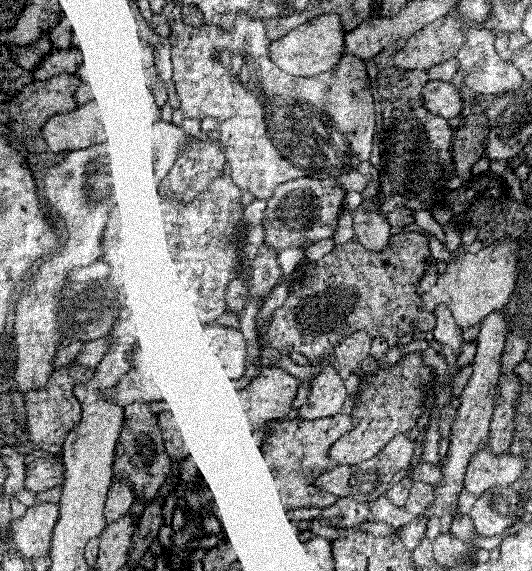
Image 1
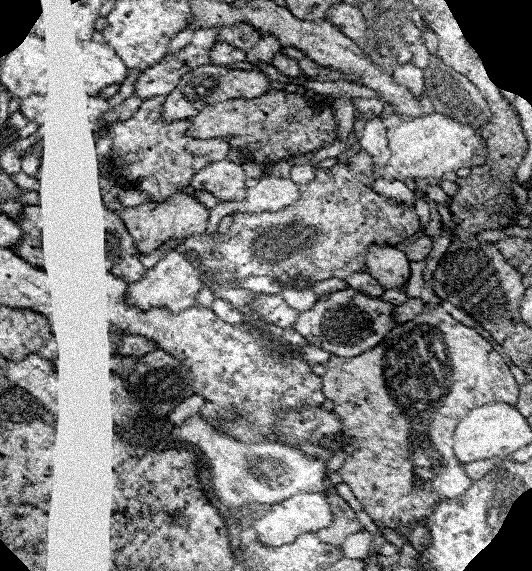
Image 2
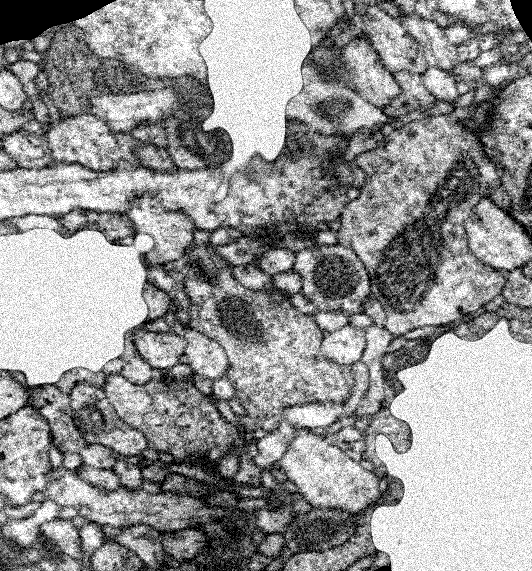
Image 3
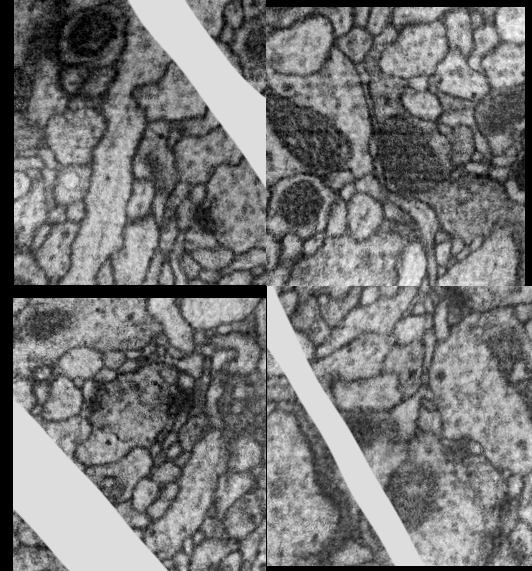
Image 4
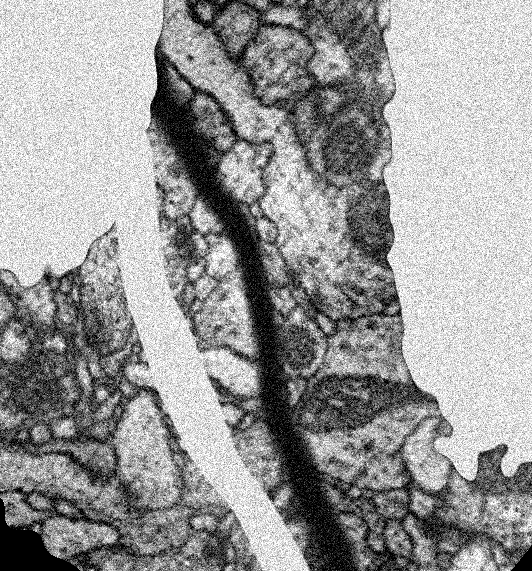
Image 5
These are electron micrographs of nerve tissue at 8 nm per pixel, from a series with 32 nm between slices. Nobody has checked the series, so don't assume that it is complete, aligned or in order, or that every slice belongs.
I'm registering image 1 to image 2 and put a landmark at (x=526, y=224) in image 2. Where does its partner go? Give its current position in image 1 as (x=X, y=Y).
(x=498, y=161)

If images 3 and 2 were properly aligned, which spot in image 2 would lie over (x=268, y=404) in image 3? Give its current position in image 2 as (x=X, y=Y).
(x=350, y=180)

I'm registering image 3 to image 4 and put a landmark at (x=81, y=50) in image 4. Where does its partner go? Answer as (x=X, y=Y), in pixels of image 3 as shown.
(x=180, y=131)

